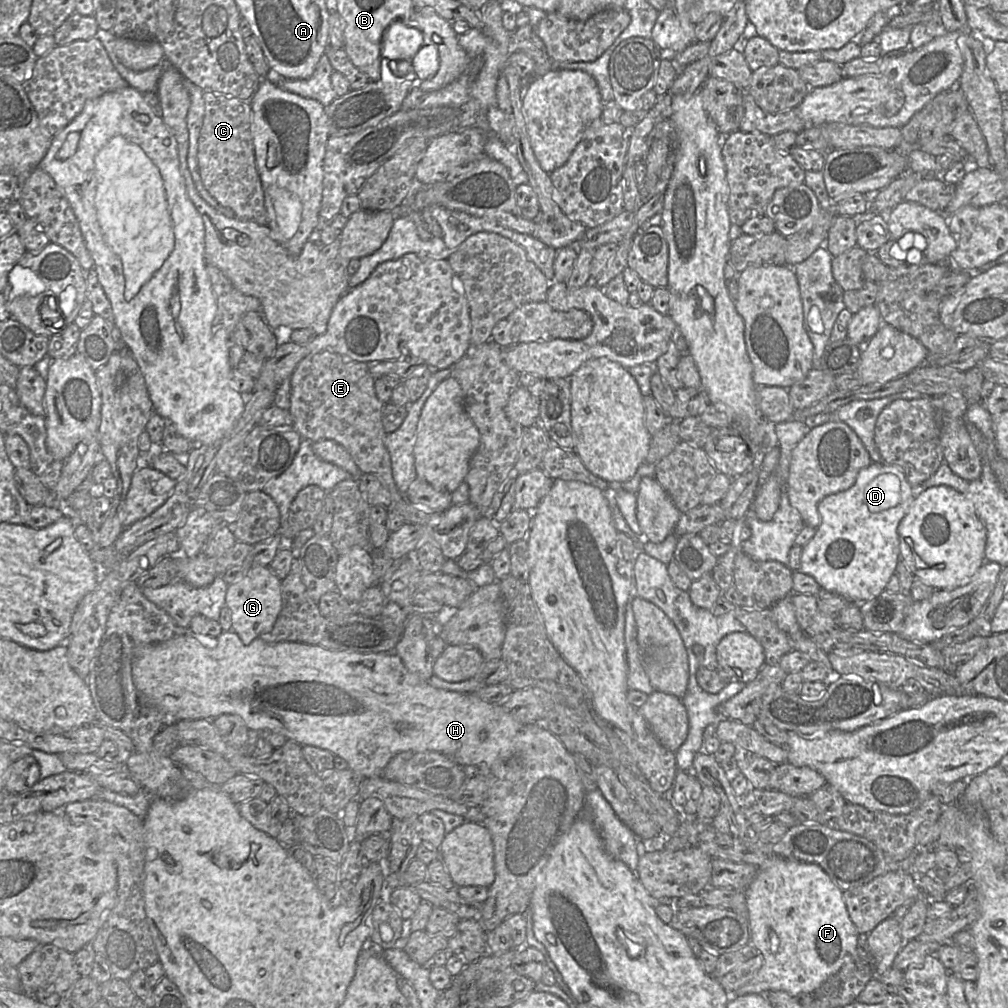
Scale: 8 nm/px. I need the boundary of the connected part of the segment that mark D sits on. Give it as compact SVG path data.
M872 462L859 472L849 489L830 494L819 502L821 523L815 536L803 547L799 571L813 576L822 588L859 606L877 597L887 588L901 558L898 526L914 498L913 487L900 468L885 462Z

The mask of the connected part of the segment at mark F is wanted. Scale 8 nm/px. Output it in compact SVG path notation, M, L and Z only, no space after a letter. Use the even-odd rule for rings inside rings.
M770 857L764 864L759 866L758 869L759 871L756 877L745 890L745 895L747 903L747 916L749 918L750 942L761 952L763 956L763 964L751 980L737 988L735 991L728 992L728 1000L729 996L742 996L746 994L768 992L770 990L782 990L790 994L811 993L831 974L837 972L858 946L859 932L849 917L843 898L843 891L830 879L829 875L815 863L791 861L780 857Z

